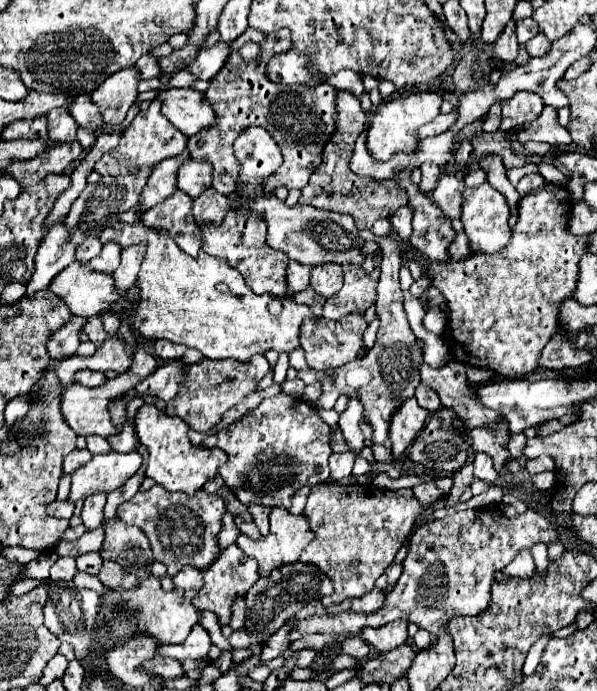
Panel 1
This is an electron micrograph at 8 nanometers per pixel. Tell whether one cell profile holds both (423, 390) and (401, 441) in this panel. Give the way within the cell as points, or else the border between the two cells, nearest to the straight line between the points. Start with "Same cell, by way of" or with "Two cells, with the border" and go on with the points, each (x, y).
Two cells, with the border (415, 398), (416, 401), (423, 408), (425, 408), (425, 410), (430, 415)

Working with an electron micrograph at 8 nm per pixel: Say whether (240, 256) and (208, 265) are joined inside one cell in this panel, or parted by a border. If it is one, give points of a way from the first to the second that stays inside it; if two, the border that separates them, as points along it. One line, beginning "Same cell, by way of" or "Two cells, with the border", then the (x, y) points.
Two cells, with the border (201, 250), (206, 251), (210, 255), (226, 259), (236, 271), (240, 272), (246, 285), (254, 293), (269, 293), (272, 296)

